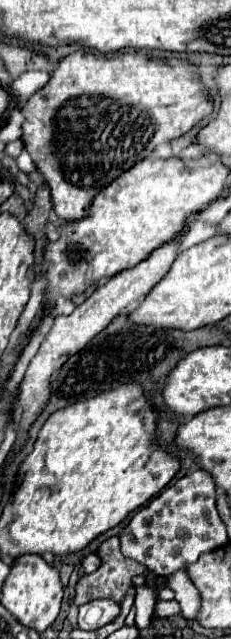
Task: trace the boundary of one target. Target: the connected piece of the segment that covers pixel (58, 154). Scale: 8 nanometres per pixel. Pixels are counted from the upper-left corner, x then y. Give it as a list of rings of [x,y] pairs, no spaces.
[[[76,51],[60,61],[48,85],[30,97],[22,113],[26,115],[22,125],[22,141],[50,187],[56,217],[66,223],[84,219],[88,215],[94,195],[98,195],[98,191],[116,179],[116,165],[124,173],[148,157],[160,143],[182,137],[212,113],[212,101],[208,89],[200,81],[196,67],[190,61],[168,65],[154,63],[144,53],[104,57]]]

